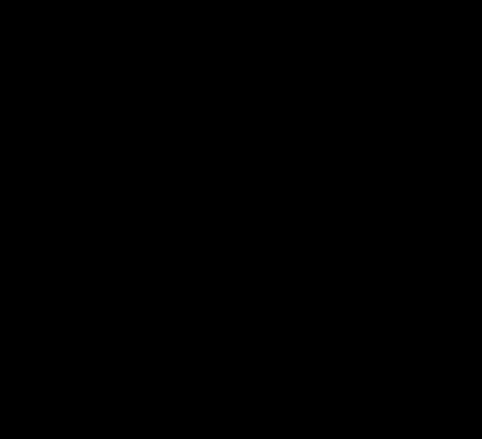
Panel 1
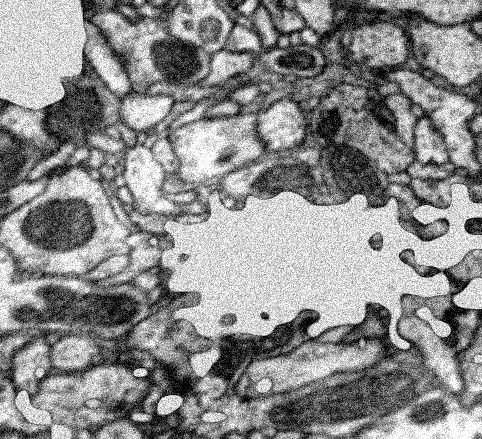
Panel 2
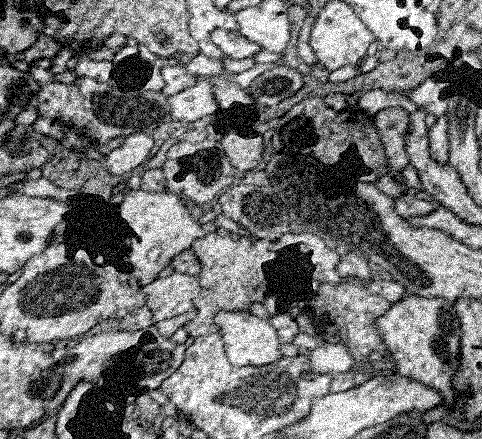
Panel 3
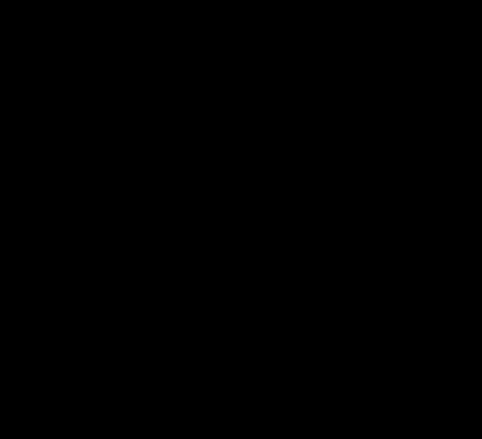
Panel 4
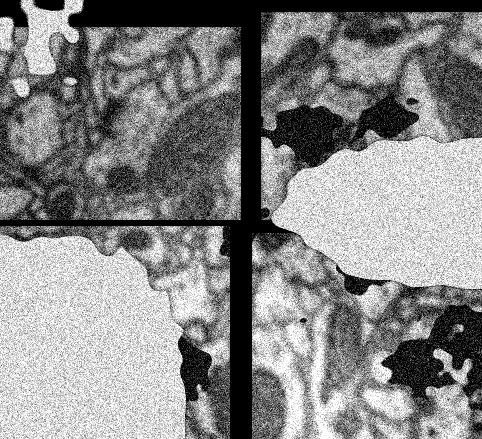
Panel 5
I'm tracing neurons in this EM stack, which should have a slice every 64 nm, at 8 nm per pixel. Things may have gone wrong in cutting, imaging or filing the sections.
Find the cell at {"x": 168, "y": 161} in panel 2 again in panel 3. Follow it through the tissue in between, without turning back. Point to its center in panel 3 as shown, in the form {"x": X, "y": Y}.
{"x": 154, "y": 179}

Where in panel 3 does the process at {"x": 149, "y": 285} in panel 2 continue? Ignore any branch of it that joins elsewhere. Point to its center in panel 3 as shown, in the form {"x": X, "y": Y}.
{"x": 168, "y": 325}

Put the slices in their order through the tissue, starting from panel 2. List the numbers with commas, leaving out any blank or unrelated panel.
2, 5, 3

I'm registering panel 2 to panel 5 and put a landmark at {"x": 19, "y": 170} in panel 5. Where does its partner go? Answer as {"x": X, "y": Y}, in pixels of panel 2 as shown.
{"x": 348, "y": 21}

